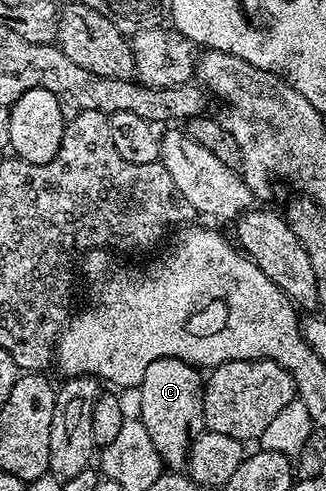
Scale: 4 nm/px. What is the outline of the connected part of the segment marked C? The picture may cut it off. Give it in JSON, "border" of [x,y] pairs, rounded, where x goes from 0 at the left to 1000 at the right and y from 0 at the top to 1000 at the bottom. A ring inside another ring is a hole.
{"border":[[[485,731],[445,752],[445,768],[426,778],[433,796],[433,841],[445,874],[457,874],[457,890],[469,894],[469,906],[482,906],[482,923],[500,933],[503,953],[549,963],[574,949],[574,935],[586,929],[586,904],[598,892],[623,884],[623,790],[626,766],[613,749],[586,745],[583,739],[552,731]]]}

